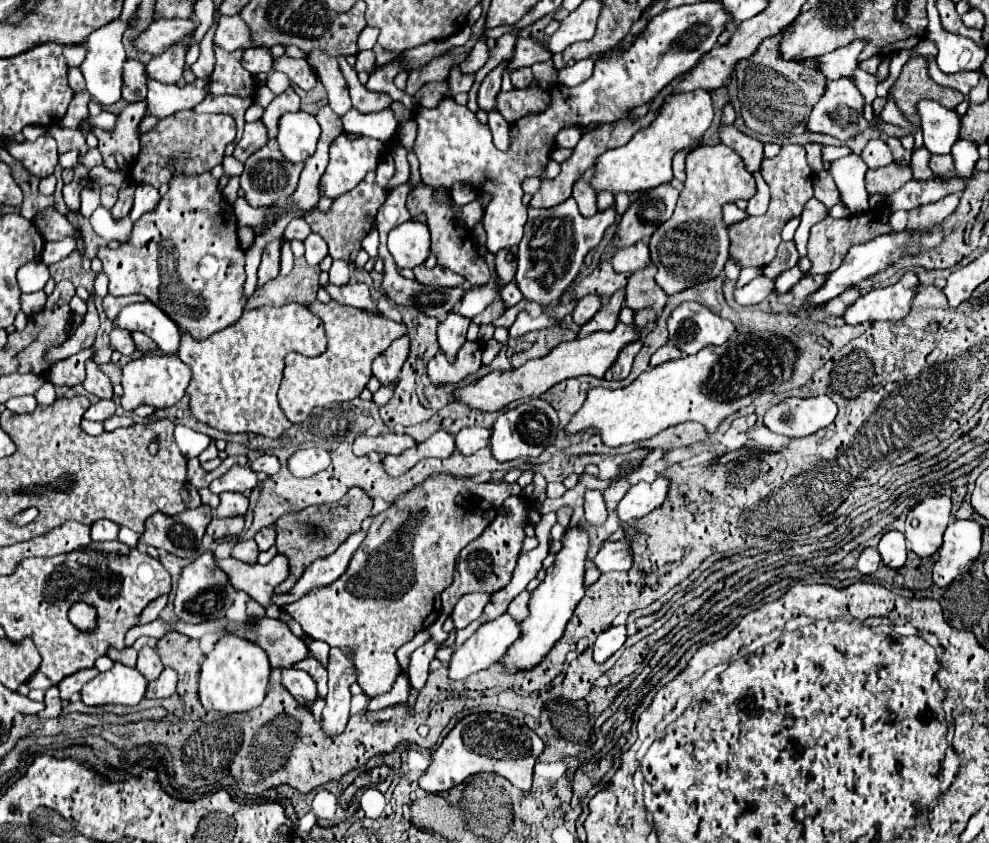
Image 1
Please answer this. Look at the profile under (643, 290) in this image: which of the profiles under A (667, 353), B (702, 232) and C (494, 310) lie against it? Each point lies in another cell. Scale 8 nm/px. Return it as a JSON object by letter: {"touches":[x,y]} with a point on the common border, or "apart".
{"A":"apart","B":{"touches":[657,281]},"C":"apart"}

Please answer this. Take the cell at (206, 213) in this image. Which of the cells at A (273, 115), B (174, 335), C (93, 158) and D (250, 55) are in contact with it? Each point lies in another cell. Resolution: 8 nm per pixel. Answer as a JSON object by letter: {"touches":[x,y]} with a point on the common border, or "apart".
{"A":"apart","B":{"touches":[167,314]},"C":"apart","D":"apart"}

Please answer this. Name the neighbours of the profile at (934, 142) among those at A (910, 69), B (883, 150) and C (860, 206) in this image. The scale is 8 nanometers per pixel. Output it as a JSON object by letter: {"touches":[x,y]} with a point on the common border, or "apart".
{"A":{"touches":[933,100]},"B":"apart","C":"apart"}

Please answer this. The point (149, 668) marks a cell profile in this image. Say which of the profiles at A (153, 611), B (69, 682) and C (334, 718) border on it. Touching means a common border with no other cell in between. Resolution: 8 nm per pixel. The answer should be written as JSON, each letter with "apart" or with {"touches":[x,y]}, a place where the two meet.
{"A":"apart","B":"apart","C":"apart"}

